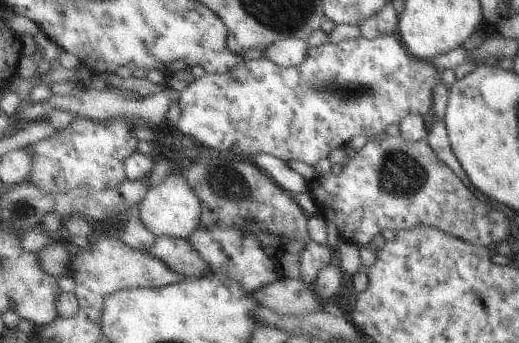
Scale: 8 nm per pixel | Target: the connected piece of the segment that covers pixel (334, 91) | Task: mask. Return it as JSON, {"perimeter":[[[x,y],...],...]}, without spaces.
{"perimeter":[[[396,34],[392,36],[381,36],[377,39],[368,40],[365,38],[352,39],[352,41],[340,41],[340,43],[328,43],[309,49],[304,60],[296,66],[279,67],[267,58],[254,60],[244,60],[230,74],[218,74],[207,72],[204,77],[195,80],[189,87],[180,92],[178,101],[182,108],[182,115],[178,122],[178,130],[184,135],[193,137],[198,146],[204,150],[205,148],[220,149],[220,151],[230,151],[242,154],[245,157],[257,154],[267,154],[279,158],[288,163],[291,160],[299,160],[314,166],[321,159],[328,158],[332,151],[338,148],[344,148],[344,144],[352,140],[355,136],[365,136],[366,138],[374,138],[375,136],[385,133],[388,125],[400,124],[402,119],[408,115],[424,116],[433,108],[433,94],[435,86],[440,81],[441,74],[438,73],[432,62],[418,60],[402,46],[401,41]]]}

